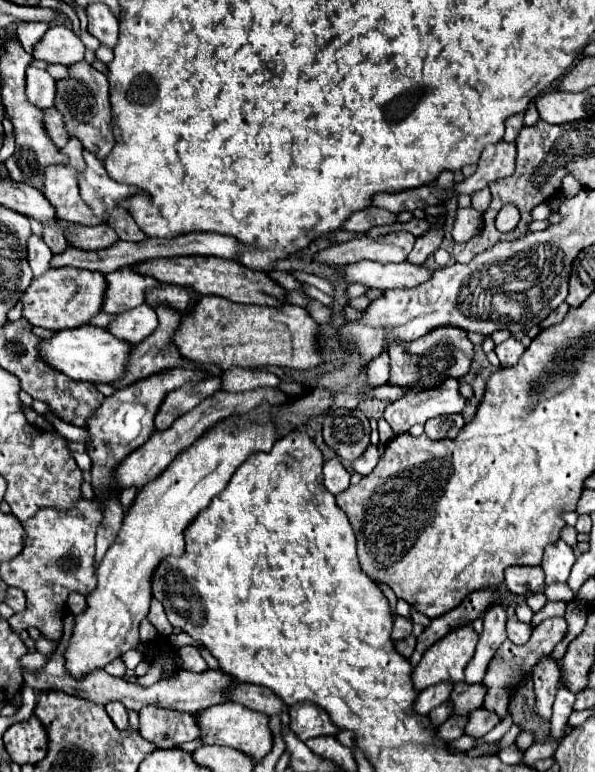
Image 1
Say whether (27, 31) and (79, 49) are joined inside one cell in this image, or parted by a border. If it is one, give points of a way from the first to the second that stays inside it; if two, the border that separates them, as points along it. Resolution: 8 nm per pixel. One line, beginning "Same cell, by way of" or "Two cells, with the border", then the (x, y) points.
Two cells, with the border (32, 54), (34, 52), (34, 47), (38, 45), (39, 40), (42, 40), (43, 34), (47, 32), (51, 24)

